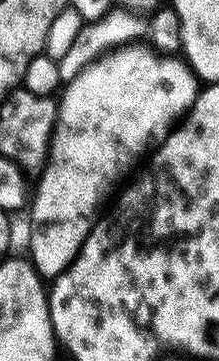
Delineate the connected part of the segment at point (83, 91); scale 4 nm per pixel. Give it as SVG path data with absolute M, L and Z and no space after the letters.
M115 48L107 53L99 55L98 58L95 58L93 62L90 62L83 70L81 70L74 79L65 83L64 89L61 91L60 97L57 99L58 119L54 124L54 131L50 136L50 154L46 158L46 166L42 169L42 173L37 175L36 182L38 182L38 187L36 187L35 190L33 187L32 201L28 206L28 211L30 210L30 218L34 221L34 231L30 234L30 254L28 253L28 258L34 269L42 275L43 279L53 280L67 270L72 264L74 257L78 255L78 249L84 244L88 232L94 227L94 217L99 213L98 205L100 205L106 198L106 189L108 189L109 186L116 185L122 177L125 179L127 175L139 165L138 157L140 157L142 153L145 155L151 147L167 138L175 123L185 115L192 103L198 99L200 79L181 57L158 56L160 58L156 59L154 62L153 56L150 55L148 51L128 49L130 48Z

